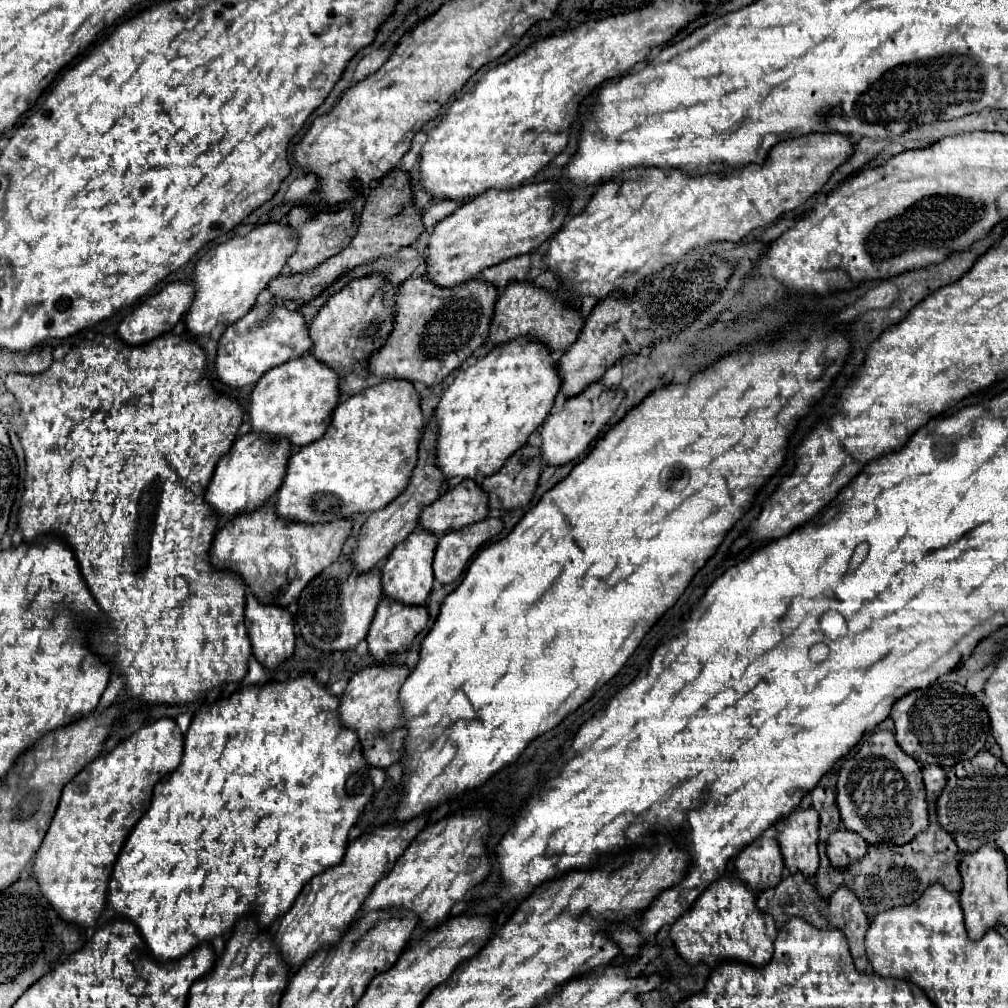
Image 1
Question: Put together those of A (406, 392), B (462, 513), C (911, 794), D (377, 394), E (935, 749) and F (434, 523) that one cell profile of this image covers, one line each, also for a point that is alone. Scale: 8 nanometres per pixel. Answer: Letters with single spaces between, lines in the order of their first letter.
A D
B F
C
E

